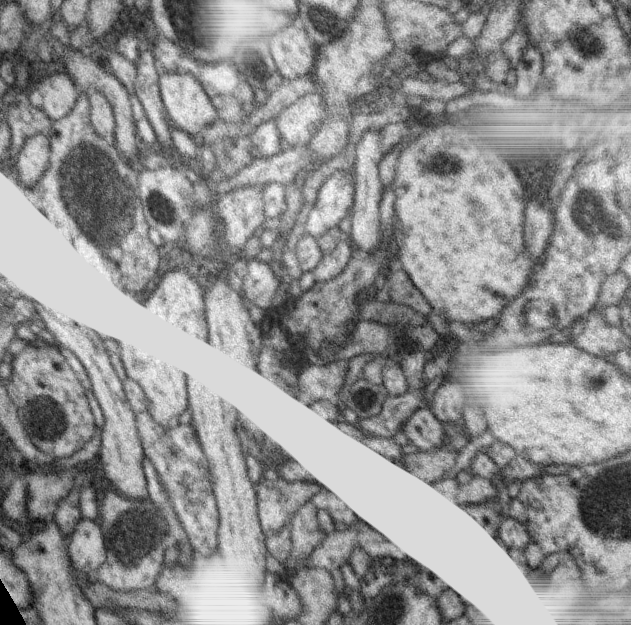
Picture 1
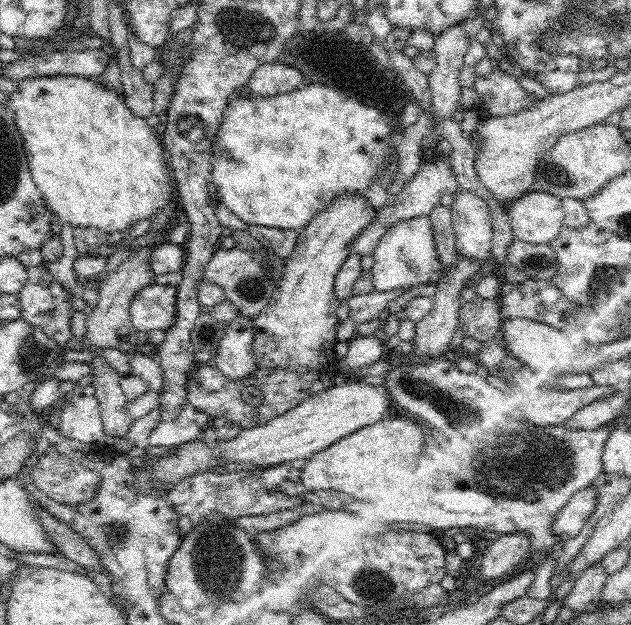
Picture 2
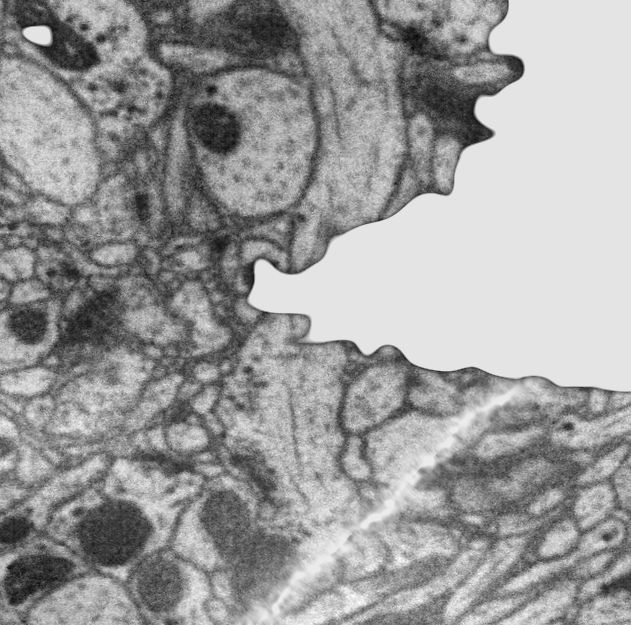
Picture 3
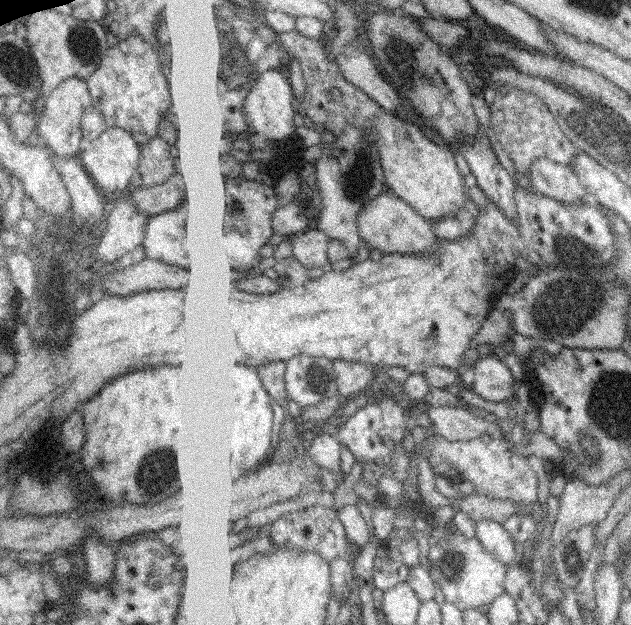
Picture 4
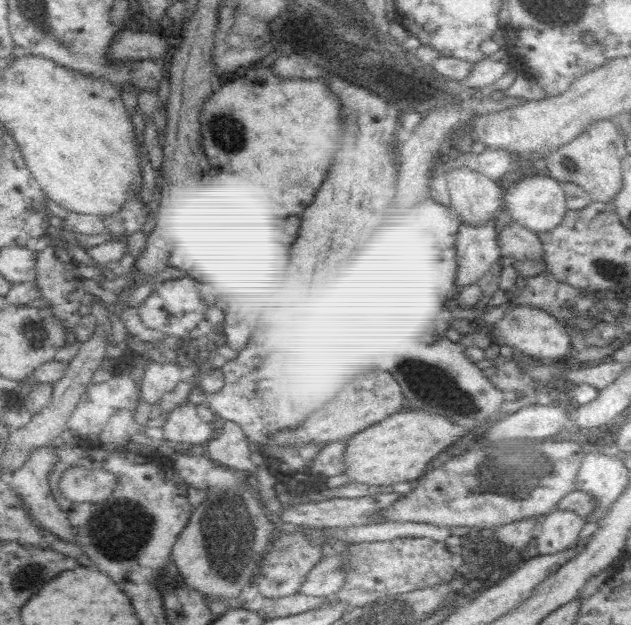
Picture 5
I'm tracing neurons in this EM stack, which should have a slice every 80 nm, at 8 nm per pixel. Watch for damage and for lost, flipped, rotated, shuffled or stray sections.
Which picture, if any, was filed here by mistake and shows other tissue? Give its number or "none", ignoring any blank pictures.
none

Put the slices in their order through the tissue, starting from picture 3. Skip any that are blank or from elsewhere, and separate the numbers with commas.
3, 4, 5, 2, 1

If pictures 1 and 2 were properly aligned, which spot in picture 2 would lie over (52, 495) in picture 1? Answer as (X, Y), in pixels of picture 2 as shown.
(302, 611)

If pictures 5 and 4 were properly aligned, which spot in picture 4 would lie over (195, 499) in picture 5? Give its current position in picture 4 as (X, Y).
(561, 347)

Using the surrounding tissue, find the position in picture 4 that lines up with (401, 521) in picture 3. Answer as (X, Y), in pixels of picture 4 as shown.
(499, 149)

